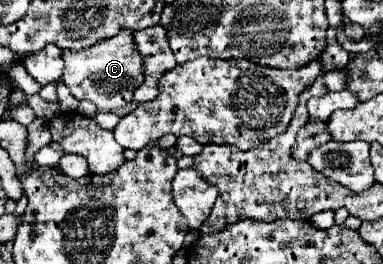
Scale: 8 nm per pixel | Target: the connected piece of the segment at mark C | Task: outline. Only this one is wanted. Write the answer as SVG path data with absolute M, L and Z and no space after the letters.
M120 31L112 39L104 39L84 51L62 51L66 63L62 83L80 101L92 101L98 111L114 111L132 101L132 91L142 83L144 71L136 49L132 49L132 31Z

